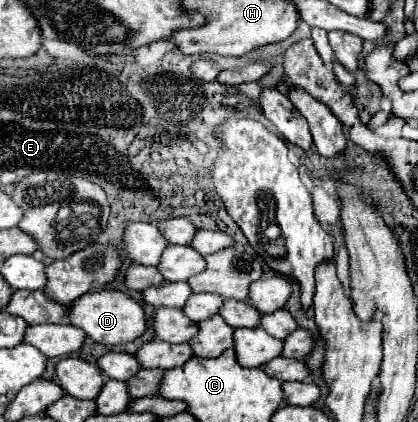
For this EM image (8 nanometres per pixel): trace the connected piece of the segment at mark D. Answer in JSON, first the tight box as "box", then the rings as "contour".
{"box":[66,289,148,345],"contour":[[[102,289],[98,293],[84,293],[84,297],[78,297],[68,307],[66,319],[70,325],[76,325],[78,329],[82,329],[88,339],[102,345],[120,345],[120,343],[134,341],[148,327],[142,305],[132,297],[128,297],[126,293],[112,291],[112,289]]]}

